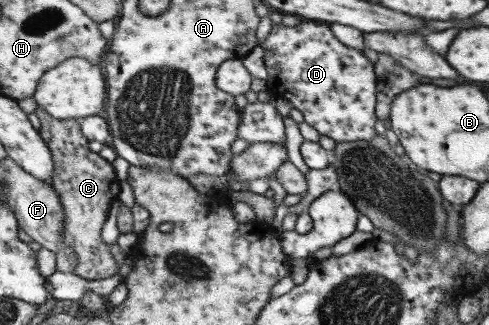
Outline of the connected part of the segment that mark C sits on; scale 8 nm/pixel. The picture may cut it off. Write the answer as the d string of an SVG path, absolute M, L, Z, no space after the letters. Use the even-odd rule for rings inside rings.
M36 107L35 113L41 124L40 136L47 142L54 161L50 185L58 193L63 208L62 236L77 256L78 264L73 273L86 280L110 278L117 274L120 266L110 253L110 245L101 240L101 230L113 201L120 194L121 181L112 163L88 147L89 140L81 131L80 120L54 118L42 107Z

